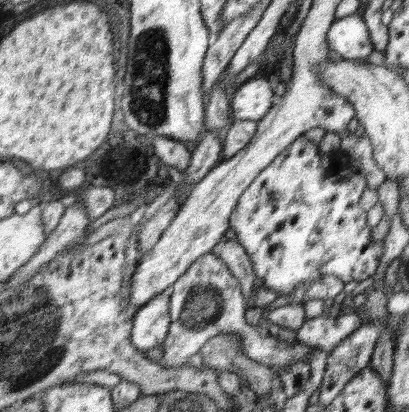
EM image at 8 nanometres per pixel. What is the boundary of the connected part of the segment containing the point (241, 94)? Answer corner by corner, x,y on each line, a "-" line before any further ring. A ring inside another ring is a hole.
264,74
248,79
233,99
233,115
238,121
260,121
272,107
272,88

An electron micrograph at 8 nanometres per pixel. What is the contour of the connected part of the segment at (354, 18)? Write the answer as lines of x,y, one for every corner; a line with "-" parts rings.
357,13
335,20
327,32
329,48
348,60
368,58
372,54
373,42
368,38
366,25

